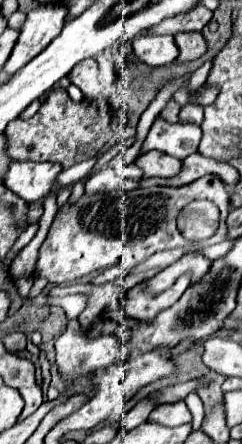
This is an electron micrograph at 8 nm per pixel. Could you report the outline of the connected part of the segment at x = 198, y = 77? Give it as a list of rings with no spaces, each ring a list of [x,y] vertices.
[[[208,59],[200,69],[196,69],[194,73],[192,73],[192,81],[190,81],[190,89],[196,89],[196,87],[200,87],[200,85],[204,85],[206,83],[206,79],[208,79],[208,73],[210,73],[210,69],[212,69],[212,63],[214,63],[214,59]]]

